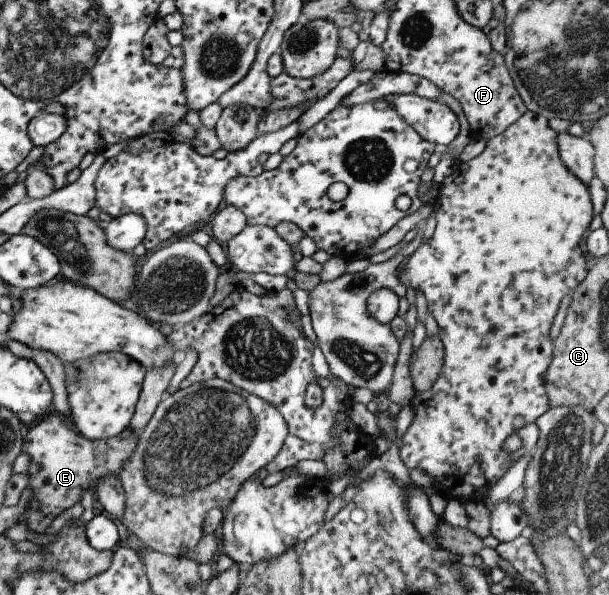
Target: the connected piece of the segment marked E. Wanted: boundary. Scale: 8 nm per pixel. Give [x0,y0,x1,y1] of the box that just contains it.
[18,411,138,535]

